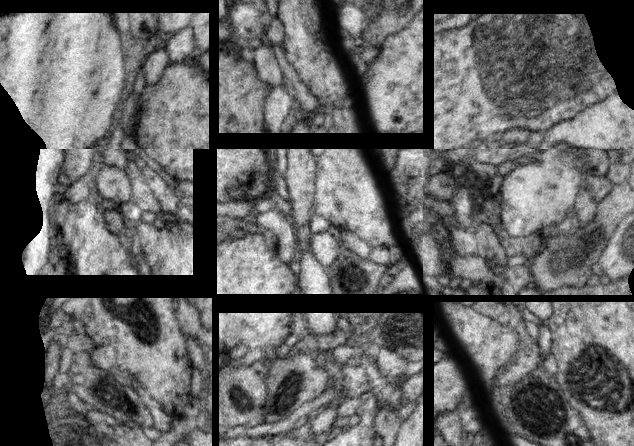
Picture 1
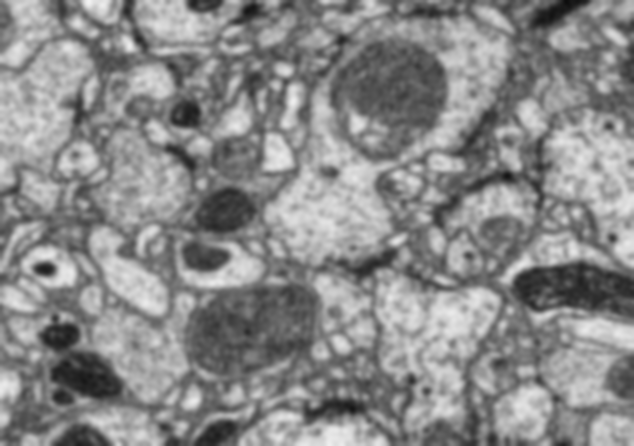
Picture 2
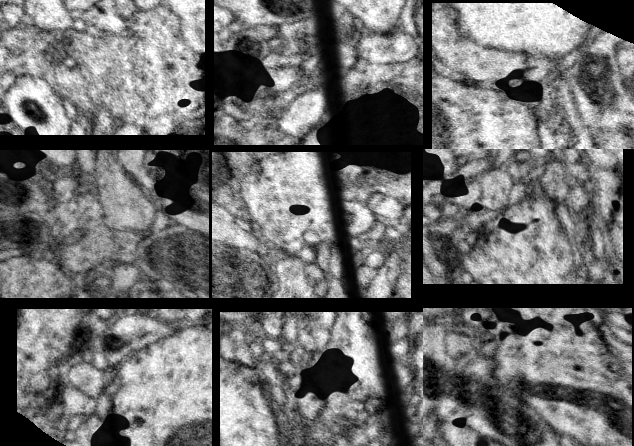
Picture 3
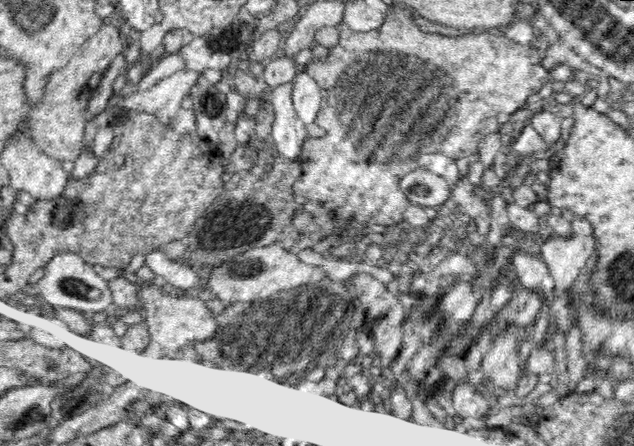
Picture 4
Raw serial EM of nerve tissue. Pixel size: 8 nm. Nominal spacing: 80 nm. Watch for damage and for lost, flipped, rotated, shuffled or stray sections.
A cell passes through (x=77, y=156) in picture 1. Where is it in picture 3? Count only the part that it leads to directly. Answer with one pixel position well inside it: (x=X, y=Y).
(x=499, y=68)

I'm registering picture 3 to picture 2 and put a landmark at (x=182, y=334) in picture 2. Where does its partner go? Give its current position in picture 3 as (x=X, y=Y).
(x=143, y=244)

